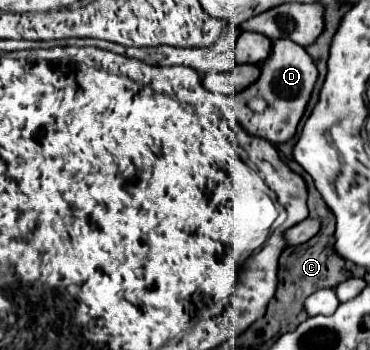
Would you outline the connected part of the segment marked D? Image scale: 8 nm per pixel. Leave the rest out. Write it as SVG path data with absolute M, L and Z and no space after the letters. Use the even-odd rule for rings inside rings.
M285 38L273 40L271 52L267 60L259 64L259 68L261 68L261 76L251 86L247 86L237 94L237 98L241 98L241 108L237 110L237 118L249 134L265 138L273 144L281 144L291 140L297 130L297 124L305 112L305 106L309 102L309 96L317 80L317 68L303 46ZM253 96L261 96L267 104L265 110L259 114L247 110L247 100Z

